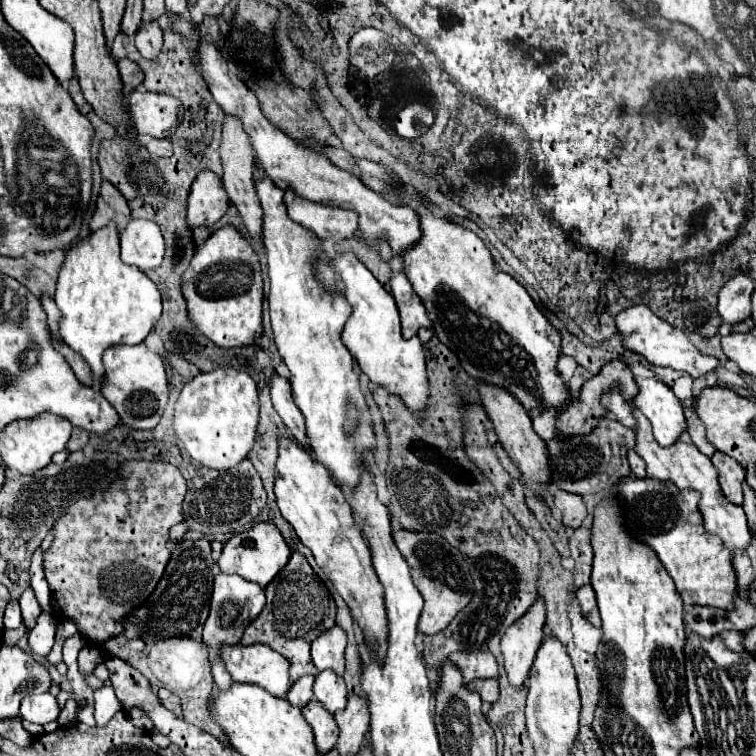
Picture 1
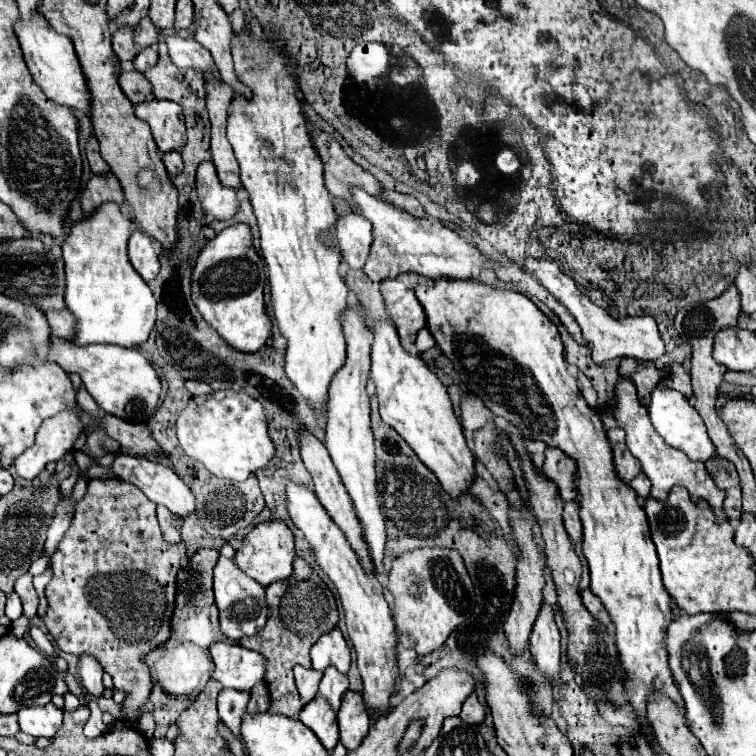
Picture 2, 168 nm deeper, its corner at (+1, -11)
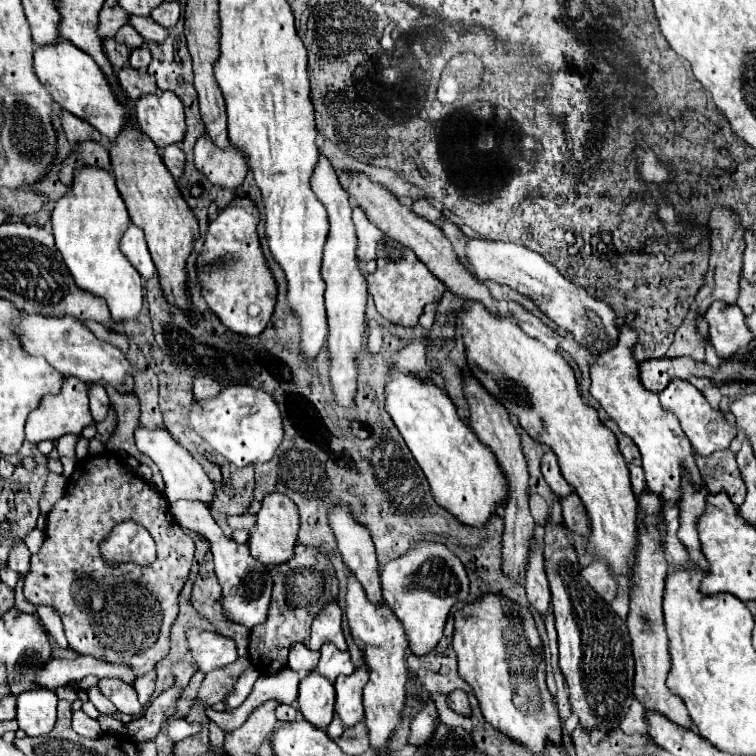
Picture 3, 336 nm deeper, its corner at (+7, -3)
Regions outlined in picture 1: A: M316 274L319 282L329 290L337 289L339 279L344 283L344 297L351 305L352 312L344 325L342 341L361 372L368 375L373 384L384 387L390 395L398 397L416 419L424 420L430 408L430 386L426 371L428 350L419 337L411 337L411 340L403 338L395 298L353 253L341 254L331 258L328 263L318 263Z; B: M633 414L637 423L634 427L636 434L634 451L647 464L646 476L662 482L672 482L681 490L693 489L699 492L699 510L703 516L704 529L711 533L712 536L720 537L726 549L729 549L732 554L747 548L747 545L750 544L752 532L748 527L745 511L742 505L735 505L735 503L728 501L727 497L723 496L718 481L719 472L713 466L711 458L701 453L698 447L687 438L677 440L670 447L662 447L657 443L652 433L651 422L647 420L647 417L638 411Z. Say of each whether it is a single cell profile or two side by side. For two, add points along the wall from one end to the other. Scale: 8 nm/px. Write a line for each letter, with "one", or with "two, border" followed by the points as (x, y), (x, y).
A: one
B: one

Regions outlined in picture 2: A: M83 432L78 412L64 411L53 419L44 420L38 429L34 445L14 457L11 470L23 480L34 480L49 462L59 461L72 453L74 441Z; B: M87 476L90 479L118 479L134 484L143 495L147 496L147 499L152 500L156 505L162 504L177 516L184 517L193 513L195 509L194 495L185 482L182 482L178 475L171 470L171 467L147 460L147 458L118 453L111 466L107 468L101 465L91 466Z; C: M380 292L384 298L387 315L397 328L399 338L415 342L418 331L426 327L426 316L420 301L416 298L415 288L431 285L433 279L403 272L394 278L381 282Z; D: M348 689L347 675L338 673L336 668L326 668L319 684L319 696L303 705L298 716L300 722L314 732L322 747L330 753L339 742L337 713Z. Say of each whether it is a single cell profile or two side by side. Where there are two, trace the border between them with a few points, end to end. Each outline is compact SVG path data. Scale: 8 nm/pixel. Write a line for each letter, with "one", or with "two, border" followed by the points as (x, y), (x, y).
A: one
B: one
C: one
D: two, border (319, 694), (327, 703), (336, 713)

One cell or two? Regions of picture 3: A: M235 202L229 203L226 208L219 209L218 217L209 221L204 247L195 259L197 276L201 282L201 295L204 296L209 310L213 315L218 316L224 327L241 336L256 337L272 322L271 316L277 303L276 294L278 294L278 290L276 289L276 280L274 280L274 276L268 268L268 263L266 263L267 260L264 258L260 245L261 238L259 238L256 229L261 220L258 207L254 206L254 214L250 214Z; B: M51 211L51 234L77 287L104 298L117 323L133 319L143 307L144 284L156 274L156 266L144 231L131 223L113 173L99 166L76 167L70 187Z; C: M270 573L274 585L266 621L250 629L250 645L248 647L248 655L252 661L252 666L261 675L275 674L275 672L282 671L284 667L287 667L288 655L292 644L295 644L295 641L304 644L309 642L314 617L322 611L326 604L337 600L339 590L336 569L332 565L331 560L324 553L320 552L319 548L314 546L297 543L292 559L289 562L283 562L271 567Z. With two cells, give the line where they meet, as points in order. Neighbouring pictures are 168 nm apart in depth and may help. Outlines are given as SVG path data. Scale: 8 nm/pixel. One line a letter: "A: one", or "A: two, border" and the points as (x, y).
A: one
B: two, border (131, 223), (121, 234), (118, 243), (119, 251), (129, 261), (144, 283)
C: one

